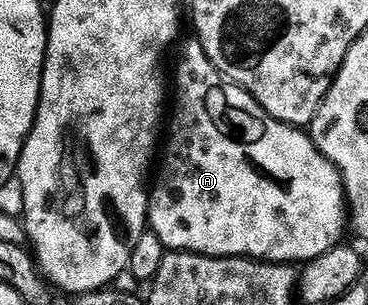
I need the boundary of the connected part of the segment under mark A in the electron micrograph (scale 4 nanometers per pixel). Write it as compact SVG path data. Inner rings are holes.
M191 40L183 46L183 51L179 54L179 59L175 62L175 86L173 82L173 102L175 98L175 111L170 111L169 122L171 118L171 131L166 131L165 134L165 145L161 150L161 161L157 166L157 173L153 178L153 185L149 190L149 197L147 200L147 225L149 227L150 233L156 234L161 240L161 244L168 251L171 252L186 252L189 254L208 254L210 258L254 258L256 260L262 260L264 262L278 262L280 264L306 264L313 261L317 256L321 256L325 252L329 252L334 246L340 245L344 241L343 230L345 234L345 227L349 222L349 211L347 209L347 199L343 193L343 177L339 175L339 170L336 168L332 162L330 162L323 154L320 152L315 145L311 142L310 133L304 132L298 126L286 126L284 122L279 122L276 118L270 118L265 111L260 108L254 97L251 94L245 92L239 86L235 85L233 82L228 82L215 65L209 60L209 56L205 56L203 51L203 45L198 40Z

